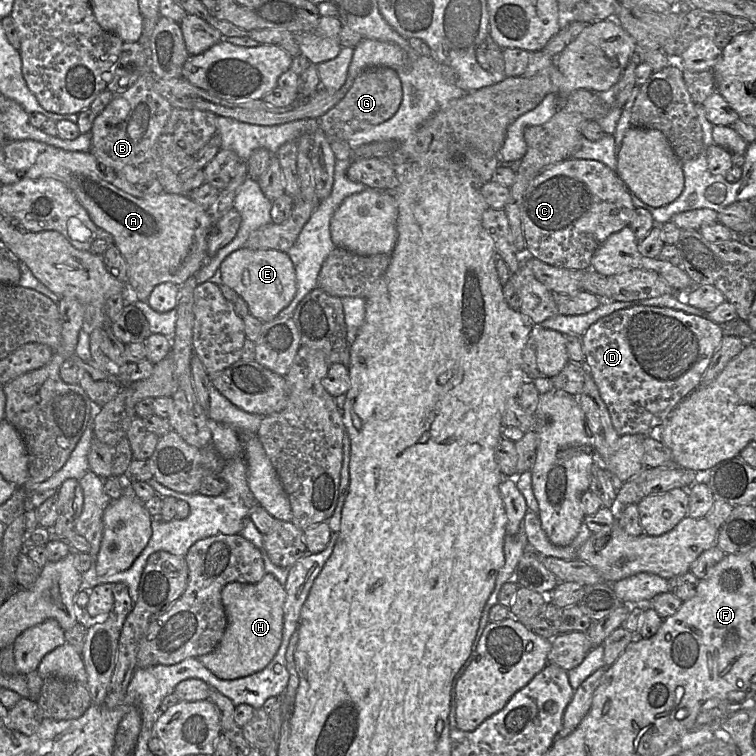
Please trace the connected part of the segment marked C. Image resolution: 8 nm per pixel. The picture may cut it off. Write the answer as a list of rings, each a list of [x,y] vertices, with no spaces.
[[[574,158],[566,159],[545,168],[533,179],[533,181],[526,189],[521,203],[521,222],[526,242],[526,249],[532,255],[532,257],[551,266],[569,270],[587,270],[591,268],[592,258],[598,248],[606,241],[606,239],[610,235],[622,230],[624,227],[628,227],[633,220],[634,212],[635,206],[632,202],[630,192],[615,171],[611,170],[604,163],[596,160]]]

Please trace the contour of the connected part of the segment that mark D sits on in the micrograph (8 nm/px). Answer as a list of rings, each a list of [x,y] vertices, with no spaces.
[[[633,306],[617,310],[592,324],[581,337],[584,365],[607,406],[616,433],[619,436],[656,435],[675,407],[700,386],[701,378],[723,337],[722,326],[705,315],[693,315],[668,307]]]

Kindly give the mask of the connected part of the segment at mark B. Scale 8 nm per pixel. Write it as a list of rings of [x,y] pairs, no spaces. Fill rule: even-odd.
[[[149,69],[125,92],[113,94],[106,108],[95,117],[90,131],[89,152],[100,165],[112,168],[118,177],[133,185],[155,179],[162,185],[163,192],[189,195],[178,174],[162,163],[156,149],[157,140],[163,134],[172,109],[168,100],[155,91],[155,76]]]

